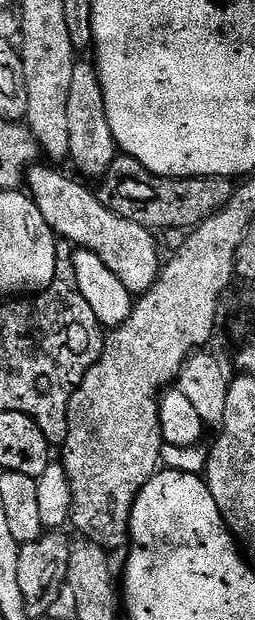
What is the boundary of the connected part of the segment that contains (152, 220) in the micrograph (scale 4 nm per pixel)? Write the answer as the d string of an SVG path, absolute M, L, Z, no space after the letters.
M119 156L100 179L96 193L99 200L117 216L142 225L148 231L182 230L189 232L208 216L220 212L232 200L236 186L228 178L161 178L135 158Z

